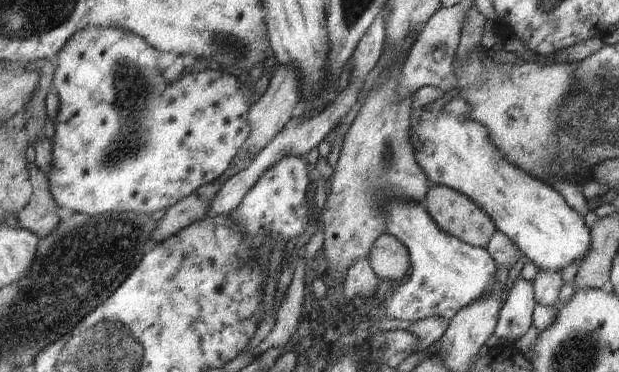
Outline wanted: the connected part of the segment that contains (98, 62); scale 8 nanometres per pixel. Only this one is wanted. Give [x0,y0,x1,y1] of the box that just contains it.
[49,26,253,215]

